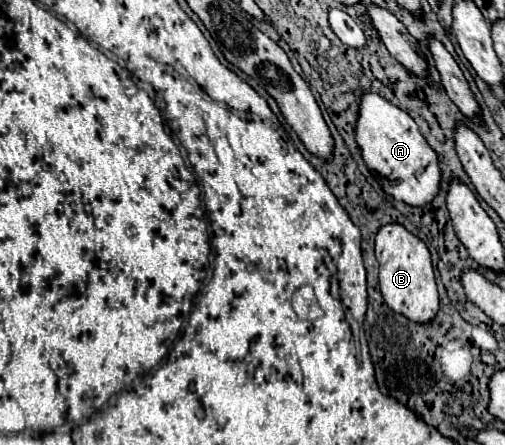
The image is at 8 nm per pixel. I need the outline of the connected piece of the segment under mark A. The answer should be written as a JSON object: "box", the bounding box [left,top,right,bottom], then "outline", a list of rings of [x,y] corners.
{"box":[356,93,440,205],"outline":[[[366,93],[360,105],[356,141],[370,171],[378,173],[382,189],[408,205],[428,205],[440,189],[438,153],[422,137],[414,119],[376,93]]]}

